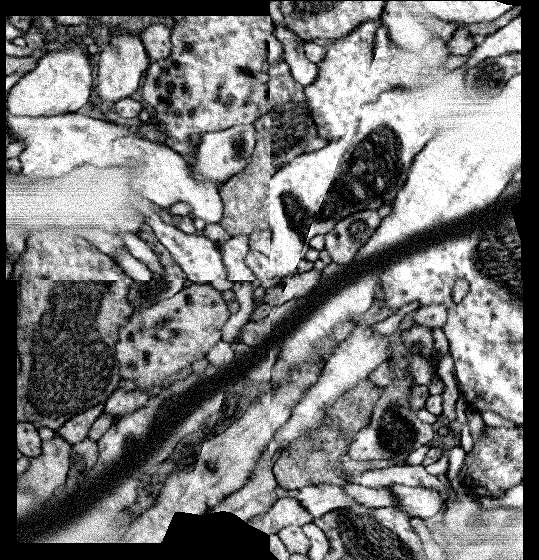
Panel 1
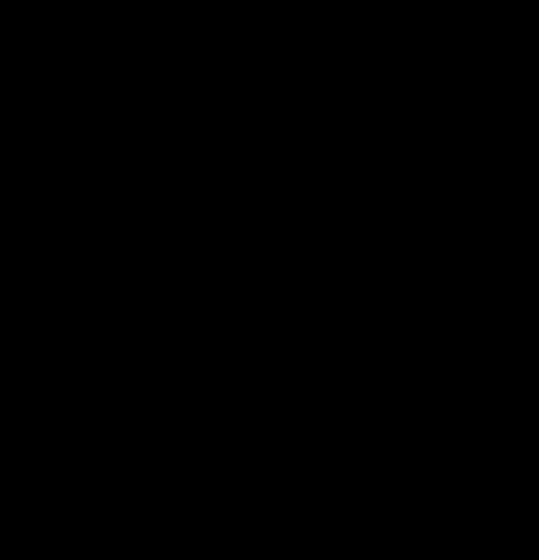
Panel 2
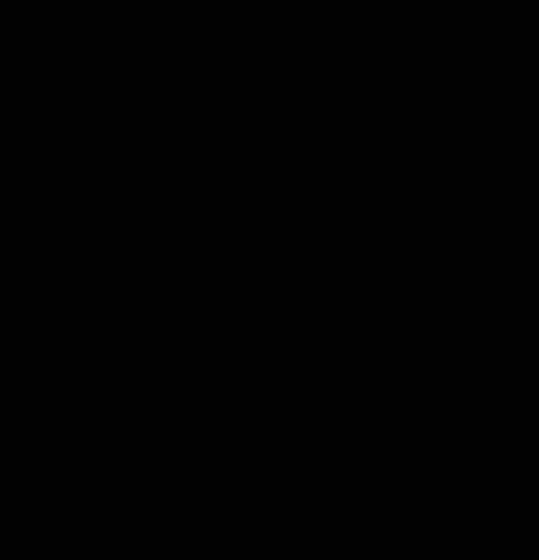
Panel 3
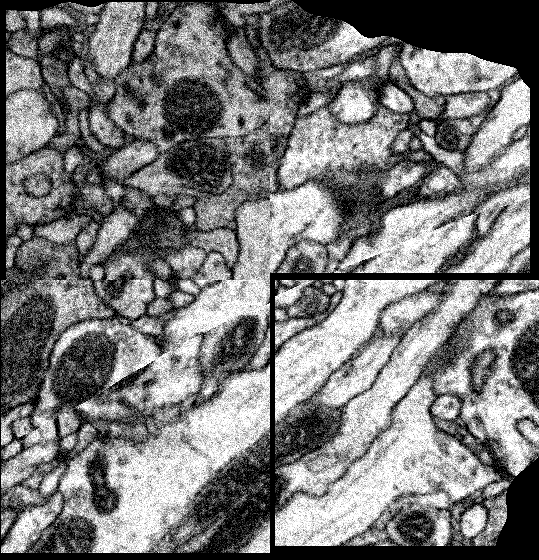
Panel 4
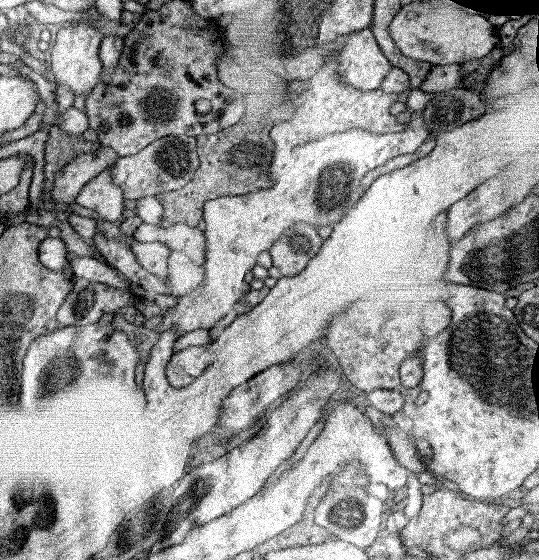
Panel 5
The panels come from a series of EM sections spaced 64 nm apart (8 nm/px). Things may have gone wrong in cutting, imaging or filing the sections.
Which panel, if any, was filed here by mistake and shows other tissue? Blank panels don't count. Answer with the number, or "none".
none

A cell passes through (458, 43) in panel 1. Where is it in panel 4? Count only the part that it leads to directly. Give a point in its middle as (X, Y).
(467, 107)

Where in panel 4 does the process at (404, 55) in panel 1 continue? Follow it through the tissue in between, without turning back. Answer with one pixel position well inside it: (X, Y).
(319, 148)

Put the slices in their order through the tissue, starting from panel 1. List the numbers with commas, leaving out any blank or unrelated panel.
1, 5, 4

